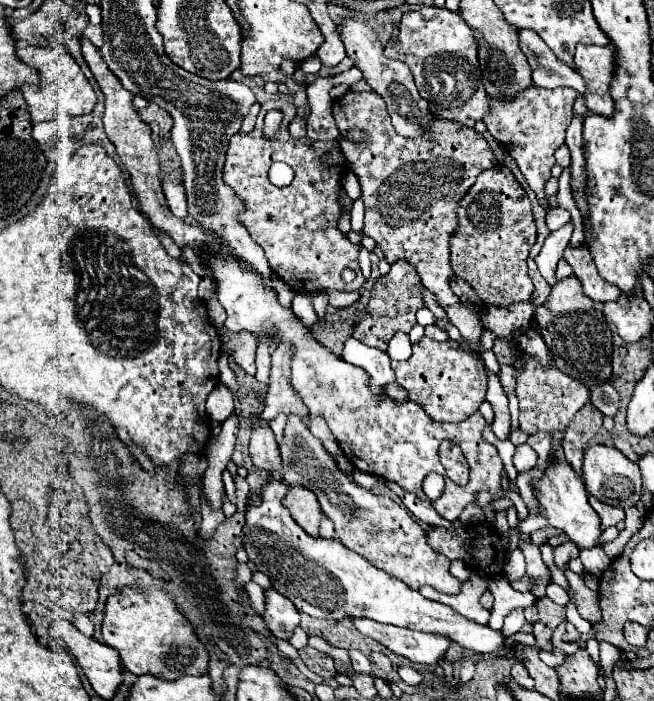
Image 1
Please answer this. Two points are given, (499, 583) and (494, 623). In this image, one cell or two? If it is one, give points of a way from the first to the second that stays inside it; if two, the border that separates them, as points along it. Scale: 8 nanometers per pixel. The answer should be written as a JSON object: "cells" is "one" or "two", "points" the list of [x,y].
{"cells":"one","points":[[501,593]]}

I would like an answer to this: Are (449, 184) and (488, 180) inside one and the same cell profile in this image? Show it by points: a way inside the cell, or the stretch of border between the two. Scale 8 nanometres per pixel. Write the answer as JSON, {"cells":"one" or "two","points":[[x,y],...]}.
{"cells":"two","points":[[451,264],[450,236],[458,227],[457,205],[465,196],[465,193],[475,184],[477,177],[483,171],[491,169],[491,167],[498,164]]}

